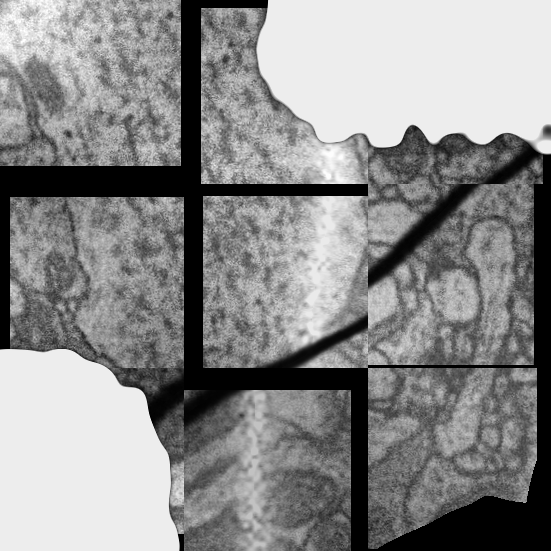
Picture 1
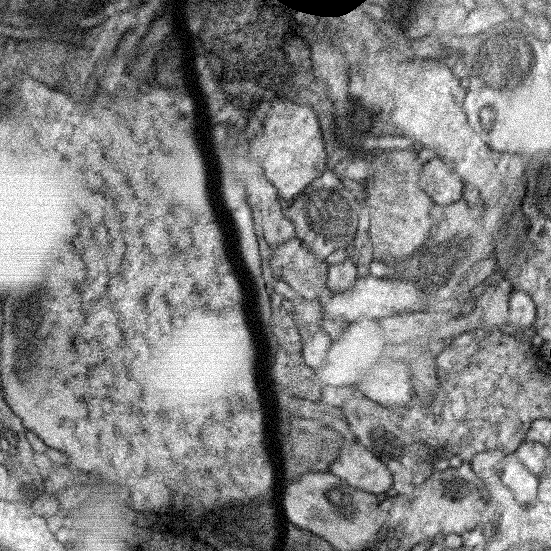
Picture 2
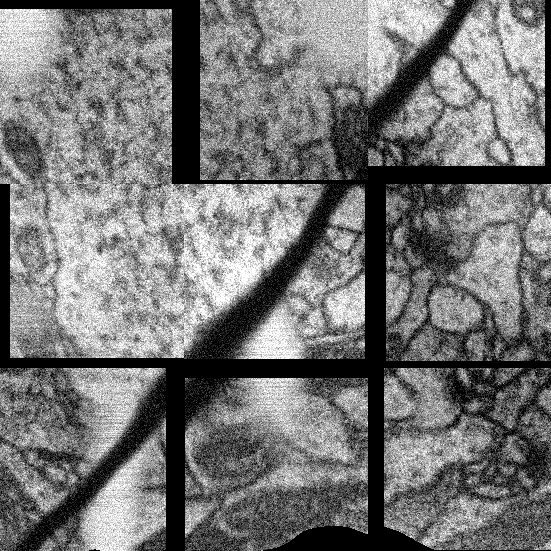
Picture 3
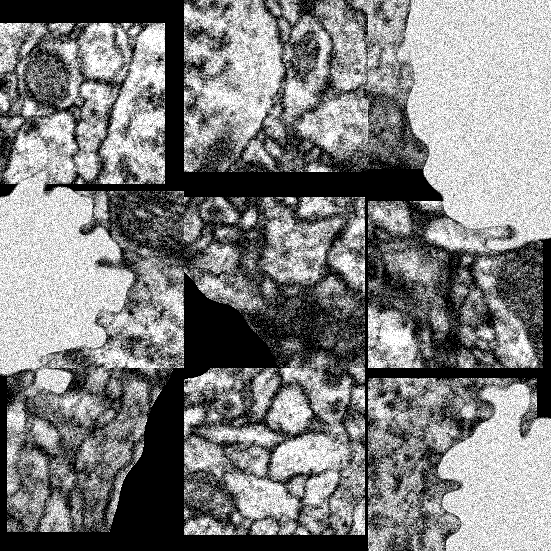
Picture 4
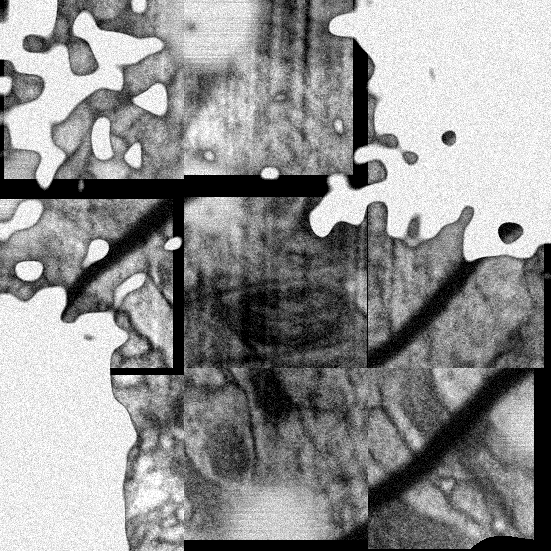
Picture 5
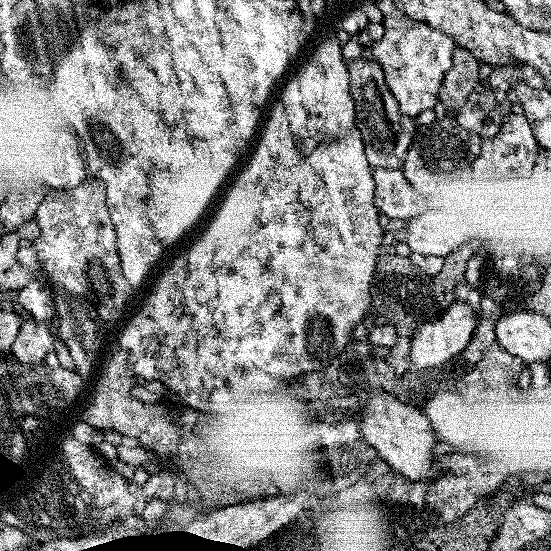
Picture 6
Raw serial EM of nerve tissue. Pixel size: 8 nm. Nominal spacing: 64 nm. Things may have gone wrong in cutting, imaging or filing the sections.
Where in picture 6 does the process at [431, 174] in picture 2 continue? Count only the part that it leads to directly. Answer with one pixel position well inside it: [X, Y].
[550, 128]

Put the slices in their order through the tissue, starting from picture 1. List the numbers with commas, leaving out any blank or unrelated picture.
1, 6, 3, 5, 4, 2

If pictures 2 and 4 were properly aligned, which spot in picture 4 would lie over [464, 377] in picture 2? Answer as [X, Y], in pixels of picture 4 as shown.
[231, 384]

